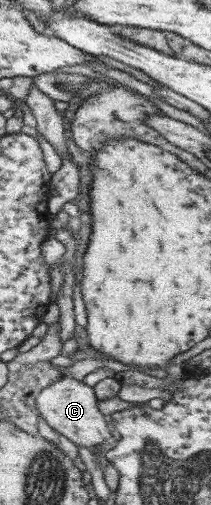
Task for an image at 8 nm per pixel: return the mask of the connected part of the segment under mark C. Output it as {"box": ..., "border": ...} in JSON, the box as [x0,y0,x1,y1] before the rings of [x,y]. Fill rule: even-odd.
{"box":[36,375,110,450],"border":[[[63,375],[56,383],[48,385],[38,395],[36,405],[41,415],[44,415],[44,419],[56,431],[60,431],[62,437],[72,441],[75,446],[86,447],[89,450],[110,437],[104,415],[100,415],[100,411],[96,407],[96,399],[92,395],[92,389],[88,387],[88,384],[84,385],[83,381]]]}

